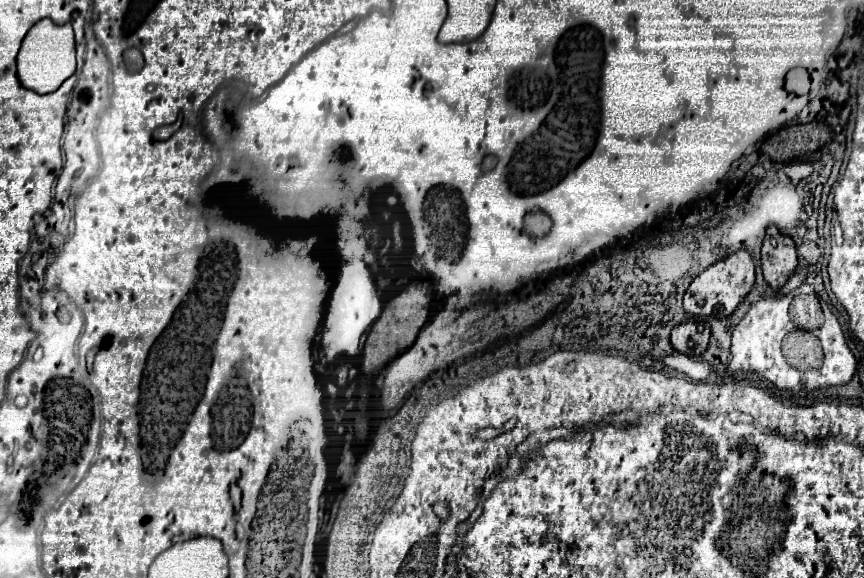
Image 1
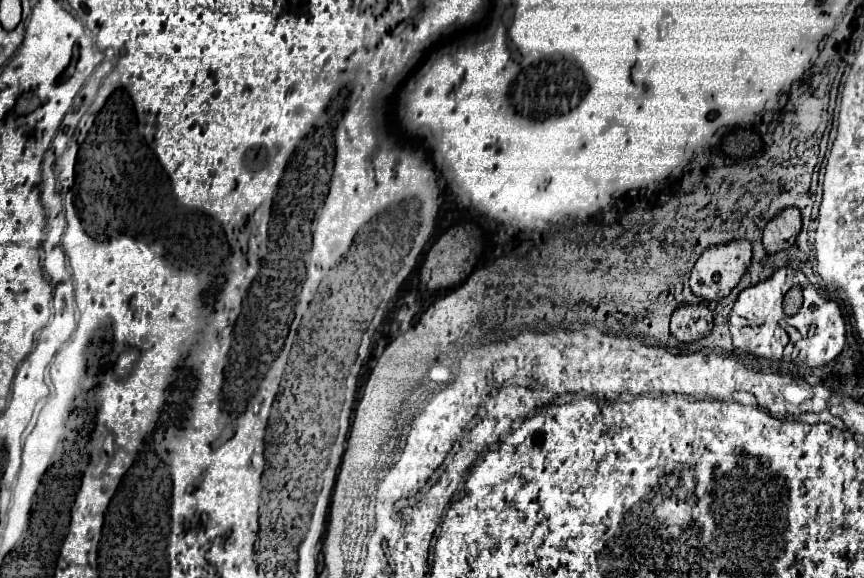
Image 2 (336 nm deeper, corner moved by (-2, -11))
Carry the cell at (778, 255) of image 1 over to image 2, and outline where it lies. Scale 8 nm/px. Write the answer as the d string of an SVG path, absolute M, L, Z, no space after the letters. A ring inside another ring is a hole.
M788 207L782 213L778 213L764 227L762 245L764 245L766 253L774 255L774 253L784 251L790 245L794 245L800 229L802 229L802 219L800 219L800 211L796 207Z

